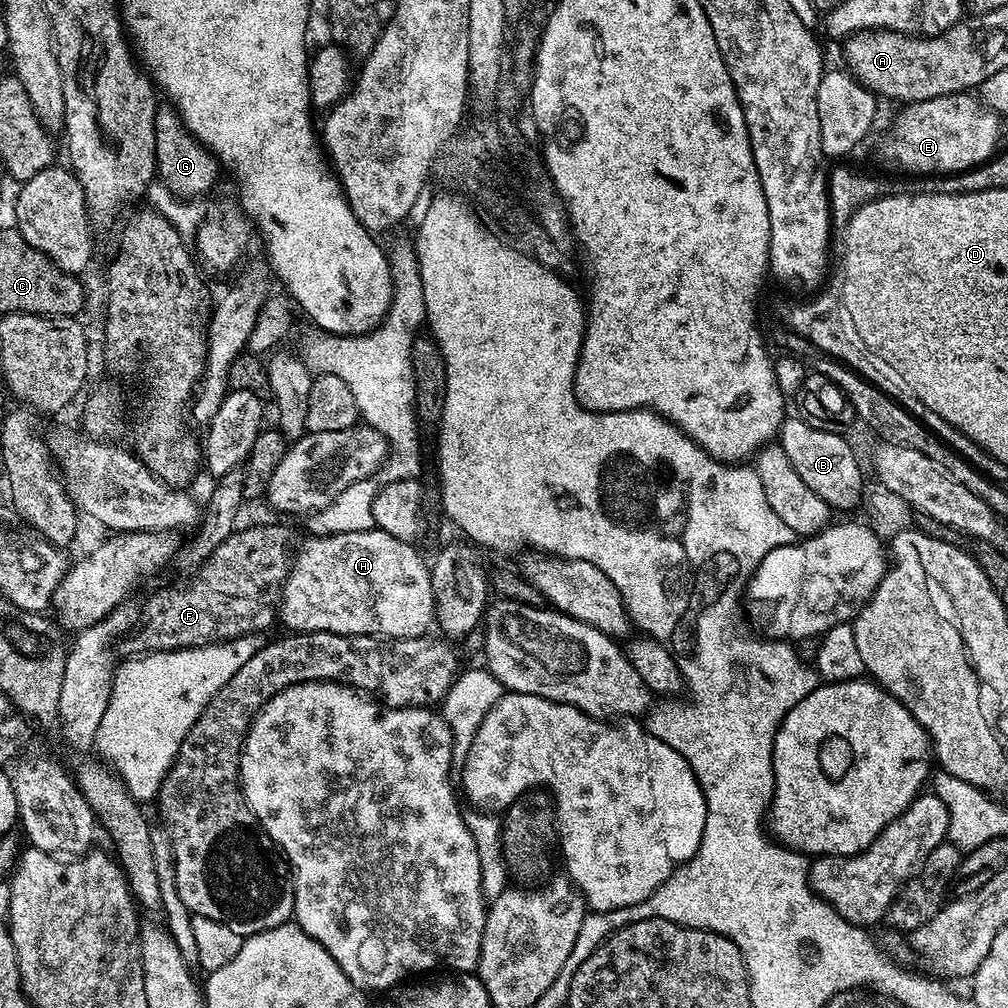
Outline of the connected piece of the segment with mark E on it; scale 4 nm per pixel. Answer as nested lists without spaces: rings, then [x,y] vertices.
[[[956,92],[952,96],[939,96],[938,98],[930,98],[929,100],[918,100],[911,106],[905,108],[908,109],[893,122],[892,129],[876,144],[876,152],[880,155],[881,162],[889,164],[892,167],[889,169],[899,170],[904,174],[951,174],[954,172],[964,172],[968,168],[976,168],[980,164],[985,164],[990,157],[996,155],[998,149],[1001,147],[1000,127],[1002,127],[1002,121],[1000,117],[994,112],[989,112],[975,95],[969,94],[968,92]]]

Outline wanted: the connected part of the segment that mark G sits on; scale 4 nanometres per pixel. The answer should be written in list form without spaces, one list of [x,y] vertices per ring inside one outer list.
[[[160,106],[154,118],[154,154],[156,155],[156,176],[179,200],[196,202],[216,184],[222,173],[222,165],[215,154],[205,144],[198,142],[181,118],[180,113],[171,106]]]

